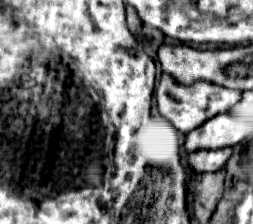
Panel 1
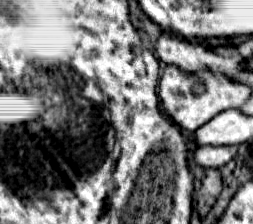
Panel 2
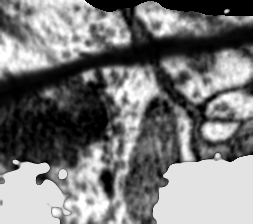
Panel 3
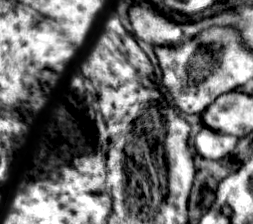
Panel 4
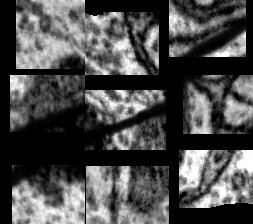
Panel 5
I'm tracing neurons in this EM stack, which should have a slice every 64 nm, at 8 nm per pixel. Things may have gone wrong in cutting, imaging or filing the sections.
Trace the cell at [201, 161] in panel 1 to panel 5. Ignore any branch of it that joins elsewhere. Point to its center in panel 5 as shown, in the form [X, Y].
[235, 113]

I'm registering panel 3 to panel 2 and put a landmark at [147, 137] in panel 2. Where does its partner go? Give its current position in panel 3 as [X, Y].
[143, 114]

